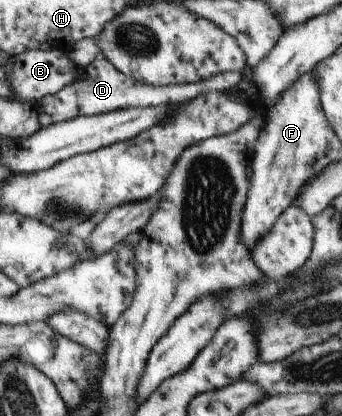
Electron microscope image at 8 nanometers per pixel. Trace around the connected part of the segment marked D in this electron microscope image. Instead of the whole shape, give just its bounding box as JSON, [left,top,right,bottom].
[36,56,246,127]

